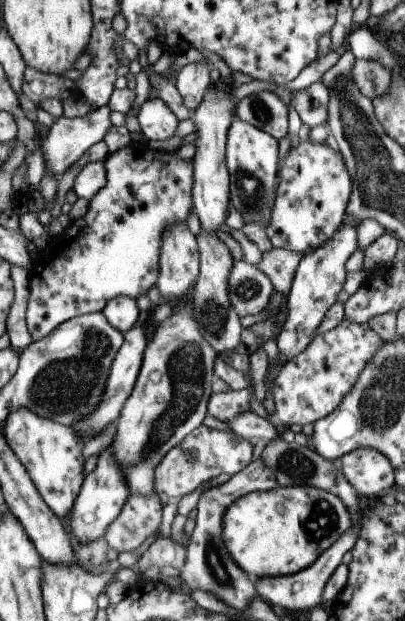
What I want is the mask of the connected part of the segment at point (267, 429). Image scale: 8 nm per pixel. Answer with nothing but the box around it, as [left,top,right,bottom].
[226,410,277,441]

